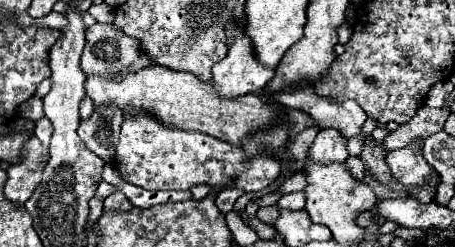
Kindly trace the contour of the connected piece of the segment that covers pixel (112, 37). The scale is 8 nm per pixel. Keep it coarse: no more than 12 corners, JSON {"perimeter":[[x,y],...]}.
{"perimeter":[[113,24],[85,32],[81,70],[117,82],[157,64]]}

